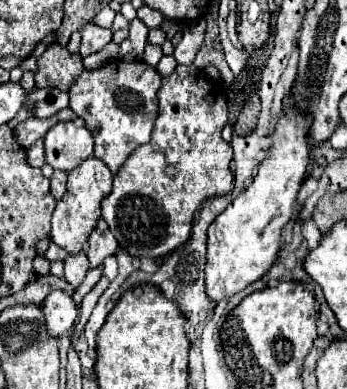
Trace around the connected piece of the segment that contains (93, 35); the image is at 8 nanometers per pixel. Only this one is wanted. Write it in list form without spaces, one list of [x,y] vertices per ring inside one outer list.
[[[94,22],[84,24],[84,28],[80,32],[82,32],[82,42],[80,42],[80,54],[82,56],[88,56],[88,54],[102,50],[112,38],[112,32],[108,28],[102,28]]]

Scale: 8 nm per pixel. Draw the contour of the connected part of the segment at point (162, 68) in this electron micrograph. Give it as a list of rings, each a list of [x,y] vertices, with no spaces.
[[[162,56],[162,60],[160,60],[160,64],[158,64],[156,70],[158,70],[162,76],[170,76],[176,66],[178,66],[178,62],[176,62],[174,56]]]

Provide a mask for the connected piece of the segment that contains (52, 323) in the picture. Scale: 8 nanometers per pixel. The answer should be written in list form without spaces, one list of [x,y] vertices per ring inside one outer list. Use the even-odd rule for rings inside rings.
[[[64,290],[50,292],[46,296],[42,308],[44,308],[44,314],[46,314],[48,334],[56,336],[56,338],[66,334],[78,318],[78,308],[76,308],[74,300]]]

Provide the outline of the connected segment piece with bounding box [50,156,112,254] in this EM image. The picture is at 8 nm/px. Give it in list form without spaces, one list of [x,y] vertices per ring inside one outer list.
[[[94,156],[86,158],[86,162],[82,162],[78,168],[68,172],[66,194],[56,204],[56,210],[52,214],[52,230],[50,230],[52,242],[70,254],[84,250],[88,234],[94,230],[96,220],[100,218],[100,200],[108,196],[110,190],[112,190],[112,172],[102,160]]]

